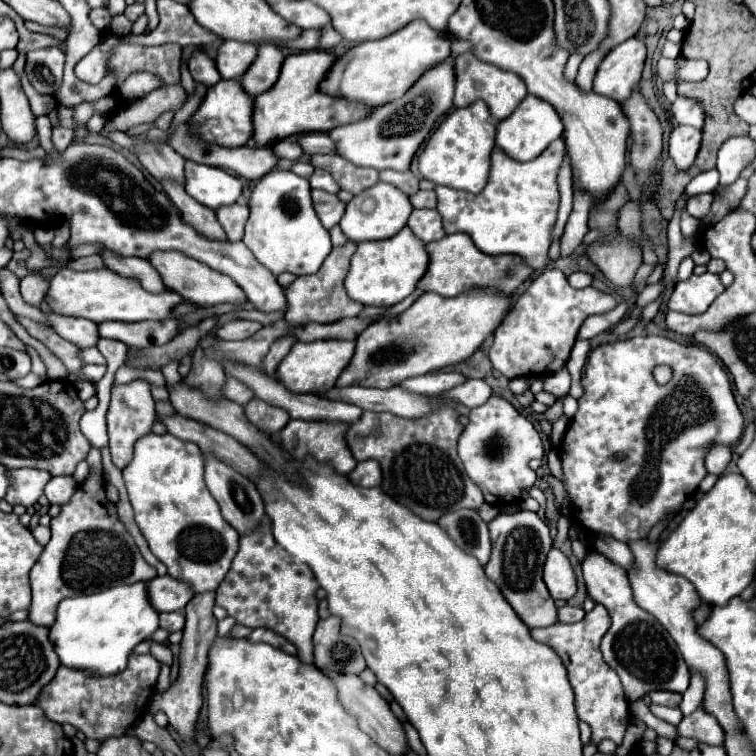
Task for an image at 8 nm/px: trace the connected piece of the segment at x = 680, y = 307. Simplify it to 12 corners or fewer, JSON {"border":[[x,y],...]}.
{"border":[[694,274],[674,286],[668,308],[704,314],[726,288],[720,276]]}

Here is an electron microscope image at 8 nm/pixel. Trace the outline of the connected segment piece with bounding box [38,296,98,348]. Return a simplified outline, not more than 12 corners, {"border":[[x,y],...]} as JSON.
{"border":[[48,296],[40,312],[62,338],[90,348],[98,342],[98,326],[86,318],[50,310]]}

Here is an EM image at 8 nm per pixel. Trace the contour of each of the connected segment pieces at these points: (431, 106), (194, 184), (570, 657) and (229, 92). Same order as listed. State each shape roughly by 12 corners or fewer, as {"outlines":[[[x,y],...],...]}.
{"outlines":[[[454,56],[370,120],[330,130],[362,168],[408,170],[452,110]],[[186,160],[186,192],[212,210],[234,204],[242,182]],[[608,610],[534,628],[562,658],[592,742],[630,726],[618,674],[602,660]],[[220,80],[188,124],[206,142],[244,146],[254,98]]]}

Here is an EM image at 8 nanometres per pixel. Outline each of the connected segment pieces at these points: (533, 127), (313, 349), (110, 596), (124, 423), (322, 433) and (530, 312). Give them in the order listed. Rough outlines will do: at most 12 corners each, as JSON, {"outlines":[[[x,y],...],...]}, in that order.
{"outlines":[[[526,96],[498,122],[496,146],[534,160],[560,138],[548,102]],[[354,340],[296,342],[276,376],[292,392],[334,388]],[[146,582],[62,600],[64,666],[116,674],[160,628]],[[146,380],[112,386],[112,462],[124,470],[156,422]],[[290,420],[280,432],[286,450],[310,452],[336,472],[356,460],[344,442],[346,422]],[[546,270],[494,332],[506,378],[560,372],[616,300]]]}

